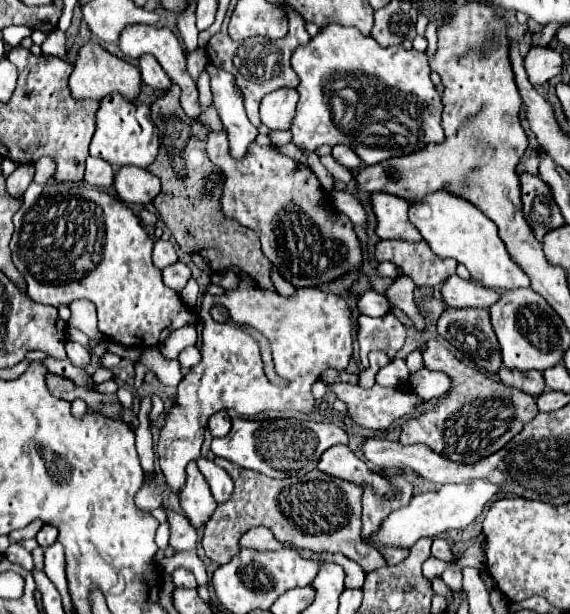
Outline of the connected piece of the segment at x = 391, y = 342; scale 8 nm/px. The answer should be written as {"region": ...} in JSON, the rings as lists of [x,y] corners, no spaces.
{"region":[[[388,312],[380,318],[370,316],[358,316],[358,344],[360,344],[360,362],[364,368],[368,368],[368,354],[372,350],[382,350],[390,358],[402,348],[406,340],[406,330],[402,322]]]}

